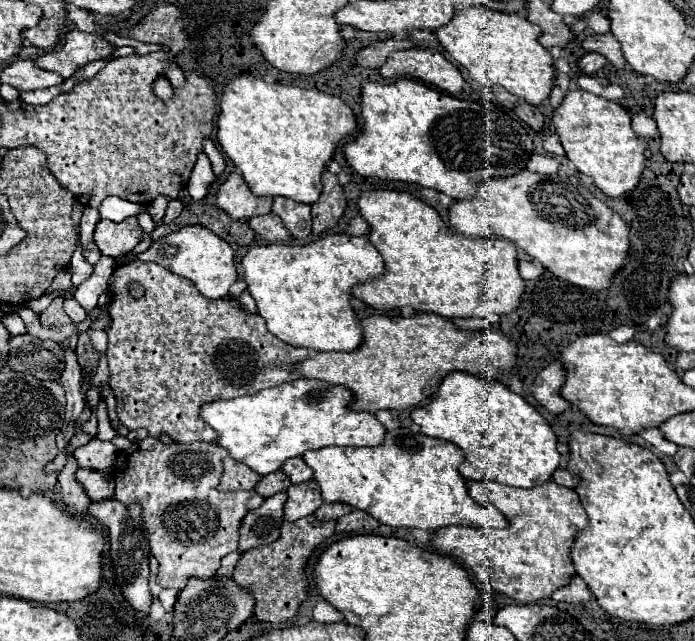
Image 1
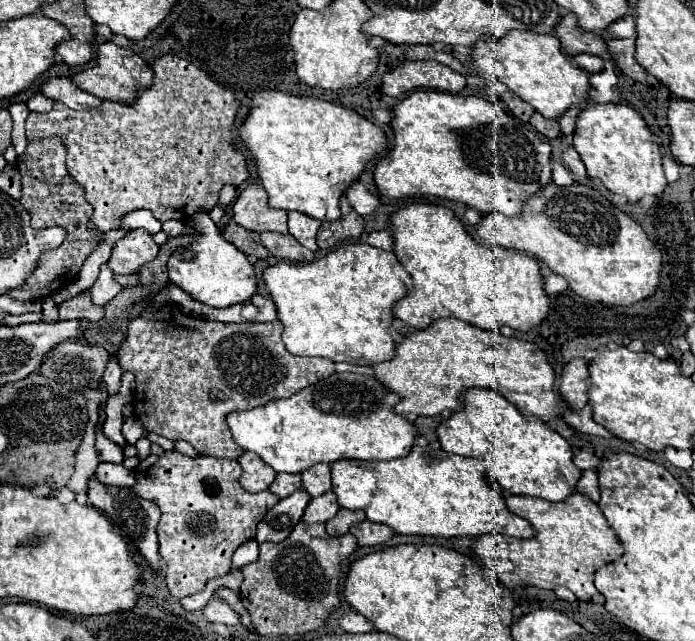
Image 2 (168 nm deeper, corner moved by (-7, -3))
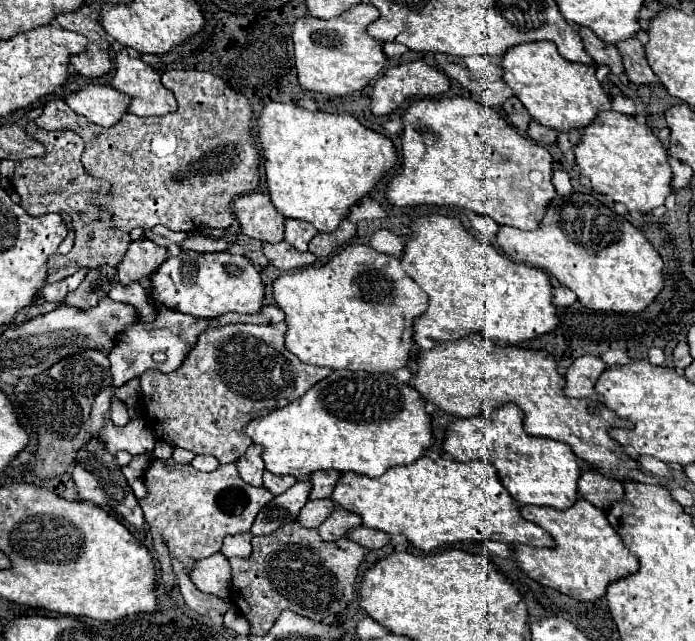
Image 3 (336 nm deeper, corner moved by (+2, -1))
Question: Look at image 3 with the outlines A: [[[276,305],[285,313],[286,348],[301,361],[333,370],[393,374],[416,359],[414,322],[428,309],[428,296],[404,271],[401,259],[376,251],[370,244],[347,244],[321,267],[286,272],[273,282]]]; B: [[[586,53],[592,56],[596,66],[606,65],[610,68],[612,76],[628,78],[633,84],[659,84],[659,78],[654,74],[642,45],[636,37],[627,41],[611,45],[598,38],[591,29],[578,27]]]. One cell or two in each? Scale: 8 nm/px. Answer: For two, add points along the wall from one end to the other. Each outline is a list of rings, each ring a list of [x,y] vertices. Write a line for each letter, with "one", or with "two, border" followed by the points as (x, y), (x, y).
A: one
B: two, border (617, 45), (623, 62), (624, 74)

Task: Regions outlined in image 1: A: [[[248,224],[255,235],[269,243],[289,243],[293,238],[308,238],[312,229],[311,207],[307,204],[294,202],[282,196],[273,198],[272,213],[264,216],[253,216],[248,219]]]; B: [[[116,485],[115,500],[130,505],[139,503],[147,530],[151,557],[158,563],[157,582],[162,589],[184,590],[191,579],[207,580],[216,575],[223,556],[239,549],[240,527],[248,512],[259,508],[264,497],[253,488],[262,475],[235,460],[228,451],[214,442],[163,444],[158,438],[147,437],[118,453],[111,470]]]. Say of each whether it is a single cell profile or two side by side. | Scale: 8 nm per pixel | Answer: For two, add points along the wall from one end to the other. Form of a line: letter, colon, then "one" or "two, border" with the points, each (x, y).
A: two, border (272, 213), (279, 218), (293, 237)
B: two, border (228, 456), (222, 460), (222, 473), (218, 480), (218, 487), (221, 490), (252, 490)

